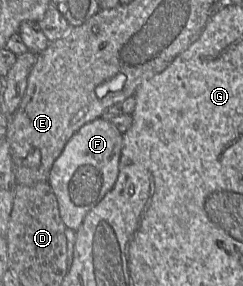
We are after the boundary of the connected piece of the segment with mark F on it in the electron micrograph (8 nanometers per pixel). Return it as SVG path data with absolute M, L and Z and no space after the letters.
M103 117L83 125L67 141L48 178L66 227L77 231L88 212L113 188L119 174L122 146L123 134Z

